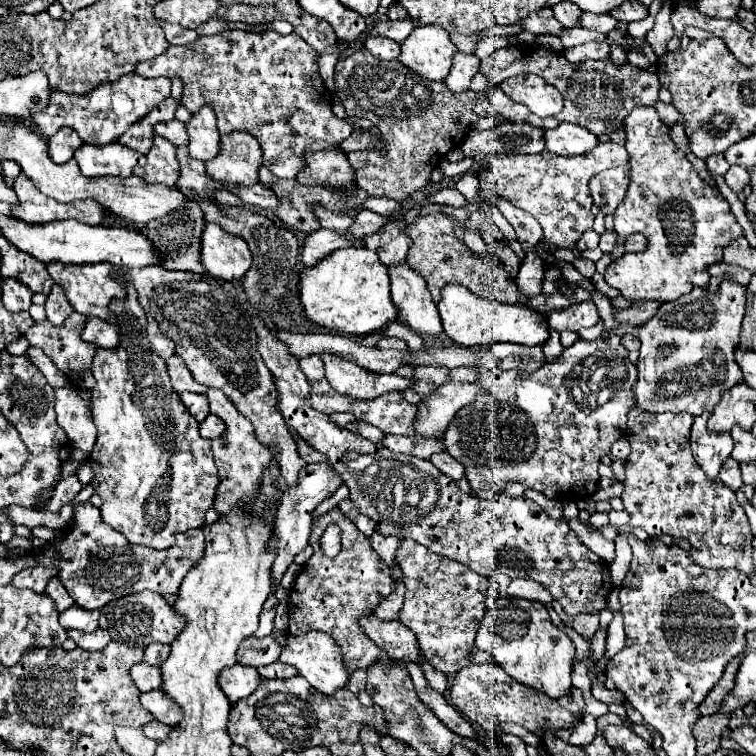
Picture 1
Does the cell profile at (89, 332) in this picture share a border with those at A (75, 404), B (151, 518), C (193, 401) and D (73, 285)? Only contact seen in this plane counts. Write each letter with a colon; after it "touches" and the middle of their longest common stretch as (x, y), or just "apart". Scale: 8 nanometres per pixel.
A: apart
B: touches (118, 339)
C: apart
D: touches (100, 318)

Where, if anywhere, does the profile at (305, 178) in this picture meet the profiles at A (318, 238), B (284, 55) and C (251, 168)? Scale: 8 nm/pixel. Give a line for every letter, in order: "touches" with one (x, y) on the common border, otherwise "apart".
A: apart
B: touches (312, 150)
C: apart

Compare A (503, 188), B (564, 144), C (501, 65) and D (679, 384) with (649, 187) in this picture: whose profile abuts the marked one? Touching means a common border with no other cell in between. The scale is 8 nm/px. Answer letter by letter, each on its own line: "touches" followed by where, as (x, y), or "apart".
A: touches (627, 154)
B: apart
C: touches (632, 110)
D: touches (673, 299)

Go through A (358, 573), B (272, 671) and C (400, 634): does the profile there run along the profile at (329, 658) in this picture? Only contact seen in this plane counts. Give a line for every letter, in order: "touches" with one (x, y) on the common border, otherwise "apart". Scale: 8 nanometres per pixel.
A: touches (332, 639)
B: touches (289, 664)
C: apart

